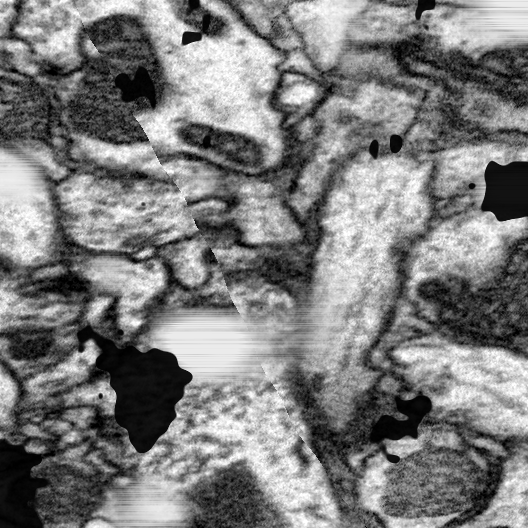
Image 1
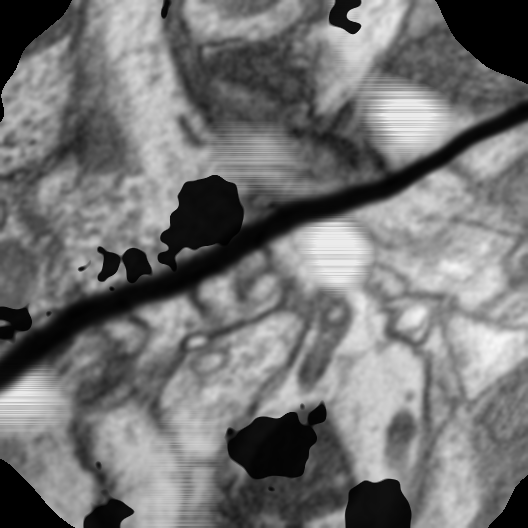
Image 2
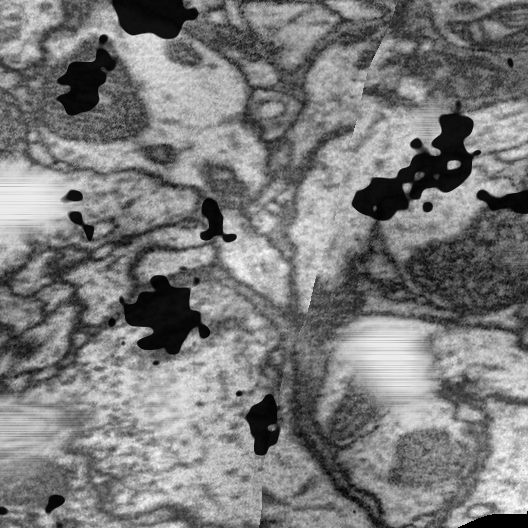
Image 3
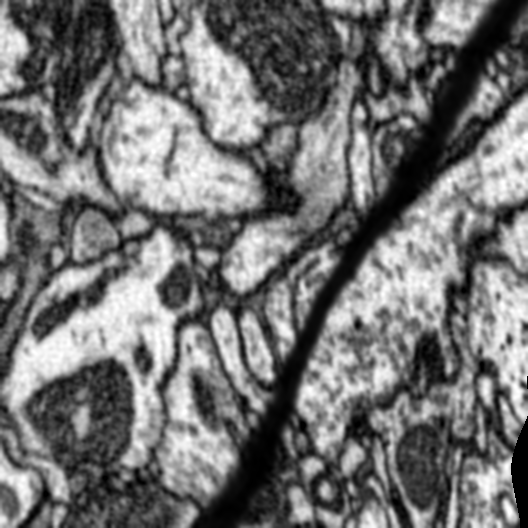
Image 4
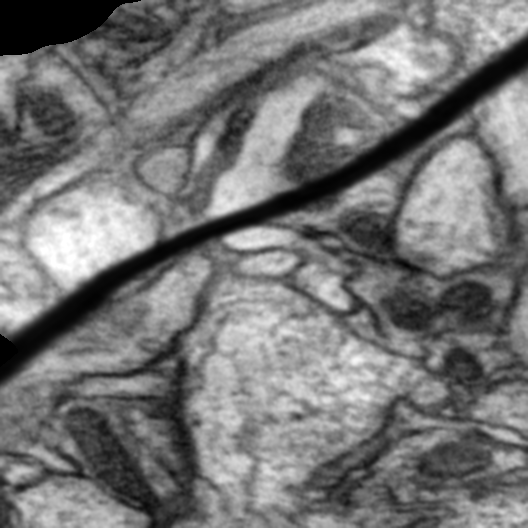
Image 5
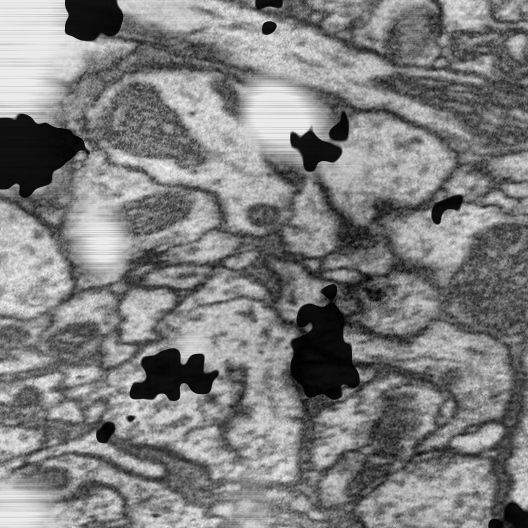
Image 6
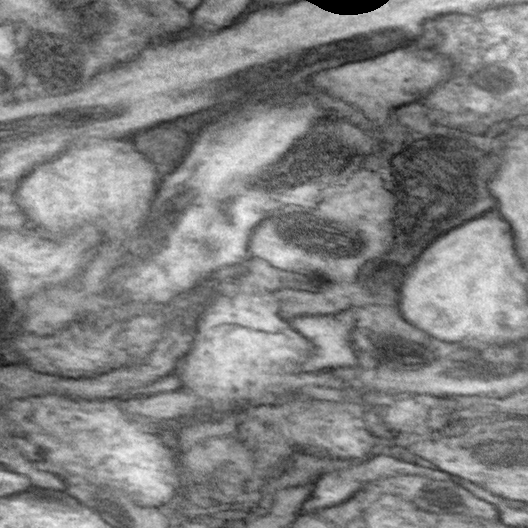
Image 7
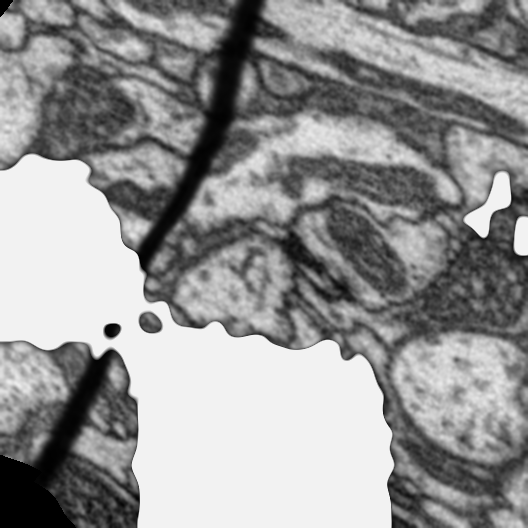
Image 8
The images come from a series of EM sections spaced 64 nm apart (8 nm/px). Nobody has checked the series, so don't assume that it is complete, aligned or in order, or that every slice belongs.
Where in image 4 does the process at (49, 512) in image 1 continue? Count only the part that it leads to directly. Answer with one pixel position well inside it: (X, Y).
(417, 430)

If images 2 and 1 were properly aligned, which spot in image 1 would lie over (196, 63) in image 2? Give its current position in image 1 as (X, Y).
(337, 460)

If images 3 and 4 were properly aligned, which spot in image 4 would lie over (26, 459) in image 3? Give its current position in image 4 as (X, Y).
(400, 464)

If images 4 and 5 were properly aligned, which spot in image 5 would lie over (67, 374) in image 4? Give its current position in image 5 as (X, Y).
(301, 127)

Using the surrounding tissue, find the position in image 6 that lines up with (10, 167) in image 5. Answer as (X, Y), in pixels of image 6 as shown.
(454, 93)

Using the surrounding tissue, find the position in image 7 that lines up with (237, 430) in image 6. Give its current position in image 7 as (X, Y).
(243, 459)

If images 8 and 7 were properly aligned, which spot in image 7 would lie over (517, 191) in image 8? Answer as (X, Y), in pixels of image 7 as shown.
(398, 95)

